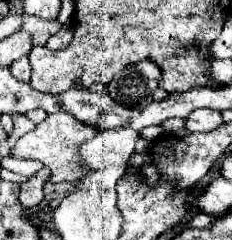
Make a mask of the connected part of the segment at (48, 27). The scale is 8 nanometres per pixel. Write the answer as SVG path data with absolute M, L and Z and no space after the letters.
M25 17L23 31L33 35L33 45L45 45L51 35L55 35L63 25L57 19L41 19L41 17Z

